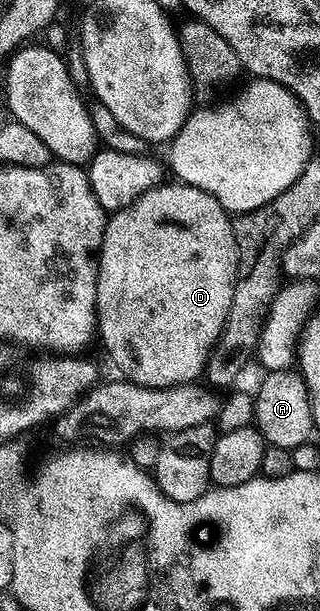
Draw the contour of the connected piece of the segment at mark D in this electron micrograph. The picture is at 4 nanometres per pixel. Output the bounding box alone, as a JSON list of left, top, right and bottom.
[96,181,237,387]

